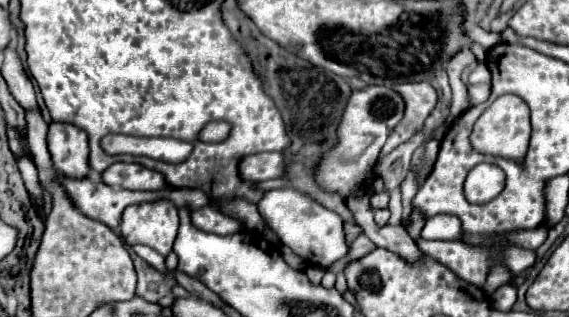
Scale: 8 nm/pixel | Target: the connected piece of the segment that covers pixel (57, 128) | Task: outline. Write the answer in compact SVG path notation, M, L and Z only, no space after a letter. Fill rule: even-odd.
M50 122L48 146L56 170L70 178L84 178L88 174L88 136L74 124Z

